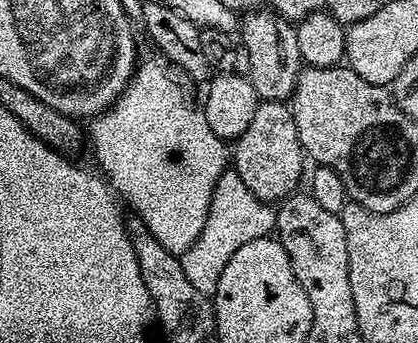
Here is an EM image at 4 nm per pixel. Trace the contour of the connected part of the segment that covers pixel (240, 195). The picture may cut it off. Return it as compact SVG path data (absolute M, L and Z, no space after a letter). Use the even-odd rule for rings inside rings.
M233 169L225 170L214 188L210 209L199 238L180 256L185 277L197 291L210 297L214 296L221 272L234 252L253 239L272 234L275 225L276 208L257 199Z

